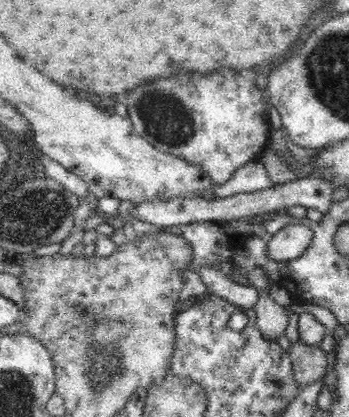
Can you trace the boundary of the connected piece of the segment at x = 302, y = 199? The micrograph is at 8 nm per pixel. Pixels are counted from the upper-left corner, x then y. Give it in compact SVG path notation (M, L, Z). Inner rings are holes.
M313 174L309 177L303 177L295 181L286 182L285 184L273 186L273 188L267 188L267 190L244 192L225 198L206 200L200 196L177 197L171 198L171 200L143 202L143 204L135 205L131 215L135 215L135 217L161 228L201 221L234 221L243 219L244 217L272 213L279 209L287 210L291 207L296 208L298 206L304 206L308 209L315 208L325 215L333 204L331 202L333 189L330 178L324 178L320 174Z

